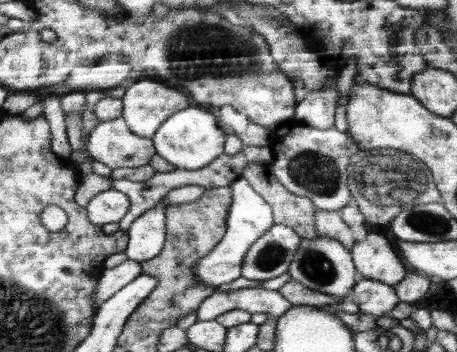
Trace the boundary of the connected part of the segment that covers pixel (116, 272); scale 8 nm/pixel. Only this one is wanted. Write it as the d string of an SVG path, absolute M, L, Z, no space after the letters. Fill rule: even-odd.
M126 259L122 265L112 269L104 269L94 289L94 308L100 309L102 304L112 298L118 290L128 285L134 278L142 275L141 265L135 260Z

